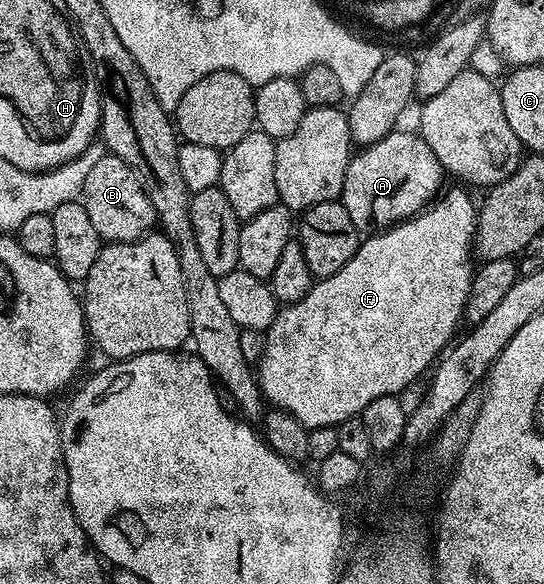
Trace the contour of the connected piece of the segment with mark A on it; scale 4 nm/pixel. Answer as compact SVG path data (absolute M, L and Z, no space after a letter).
M399 132L386 133L377 143L360 148L352 156L349 167L345 171L341 200L345 211L349 211L349 219L353 219L353 223L360 231L382 231L391 228L392 225L398 225L400 221L406 221L407 218L428 208L444 188L445 174L437 155L429 151L429 143L425 143L425 139L419 136L418 132Z

